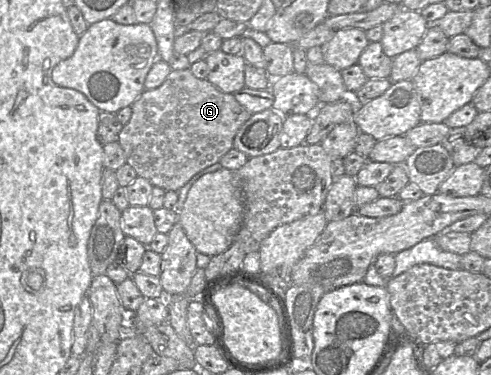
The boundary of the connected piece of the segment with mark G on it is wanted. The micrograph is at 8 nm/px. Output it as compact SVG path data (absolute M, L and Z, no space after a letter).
M190 68L183 70L171 70L165 81L159 87L151 90L144 90L143 93L134 101L131 108L131 118L129 122L123 126L118 139L118 143L123 149L126 163L135 170L137 176L148 180L153 186L163 188L165 191L178 191L198 172L215 163L218 163L220 159L233 148L235 135L241 126L250 118L252 114L255 114L250 113L246 108L244 108L235 99L233 93L225 93L207 79L199 79L195 77Z

